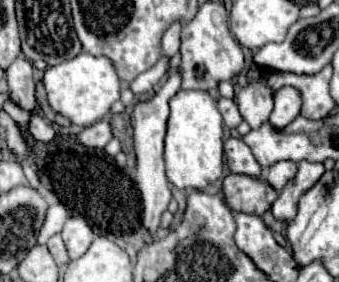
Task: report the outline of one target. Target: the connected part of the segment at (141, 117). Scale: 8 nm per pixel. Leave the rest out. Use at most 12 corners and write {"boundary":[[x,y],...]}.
{"boundary":[[172,73],[132,111],[142,225],[158,229],[172,199],[164,171]]}

